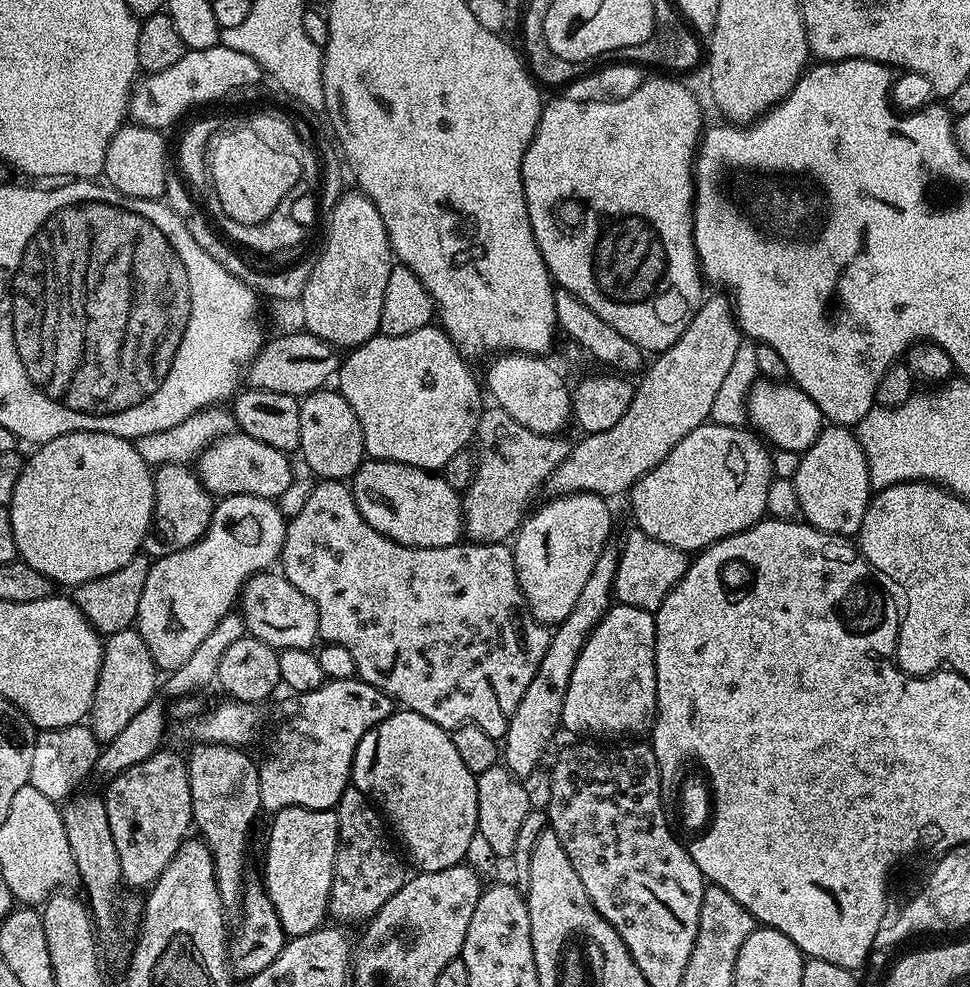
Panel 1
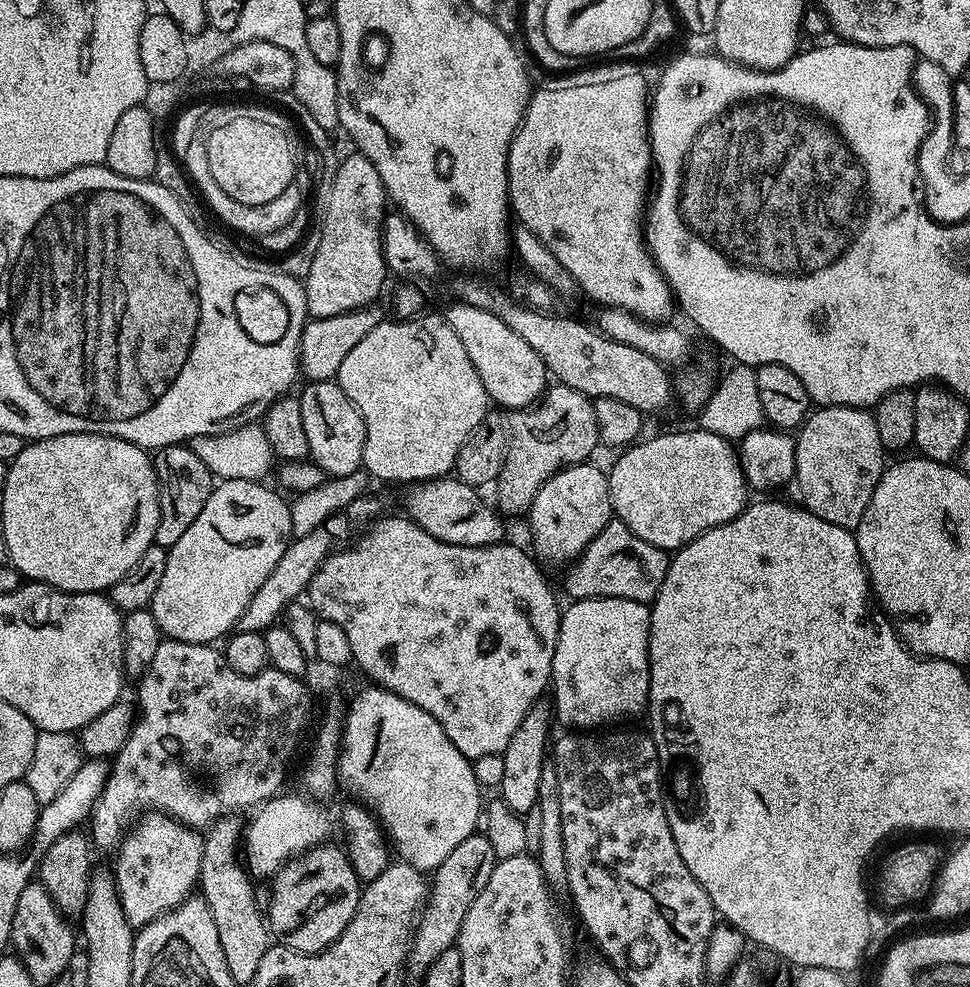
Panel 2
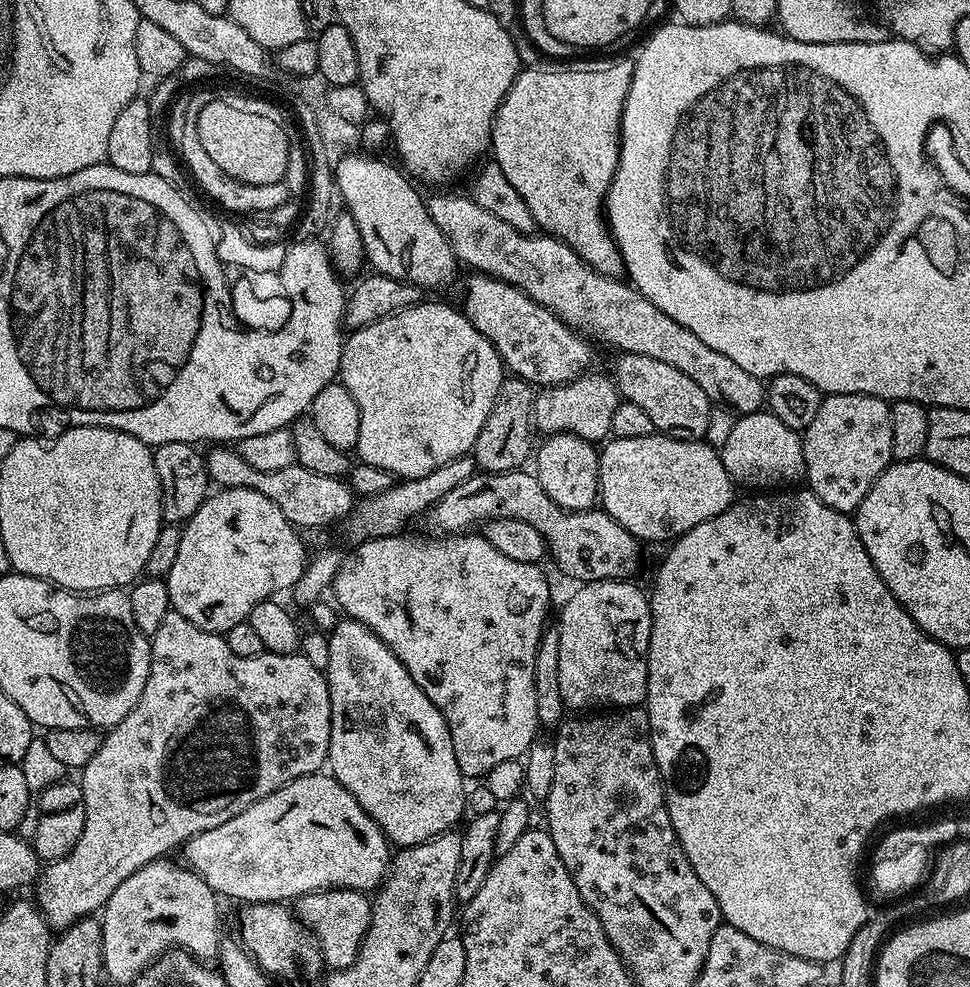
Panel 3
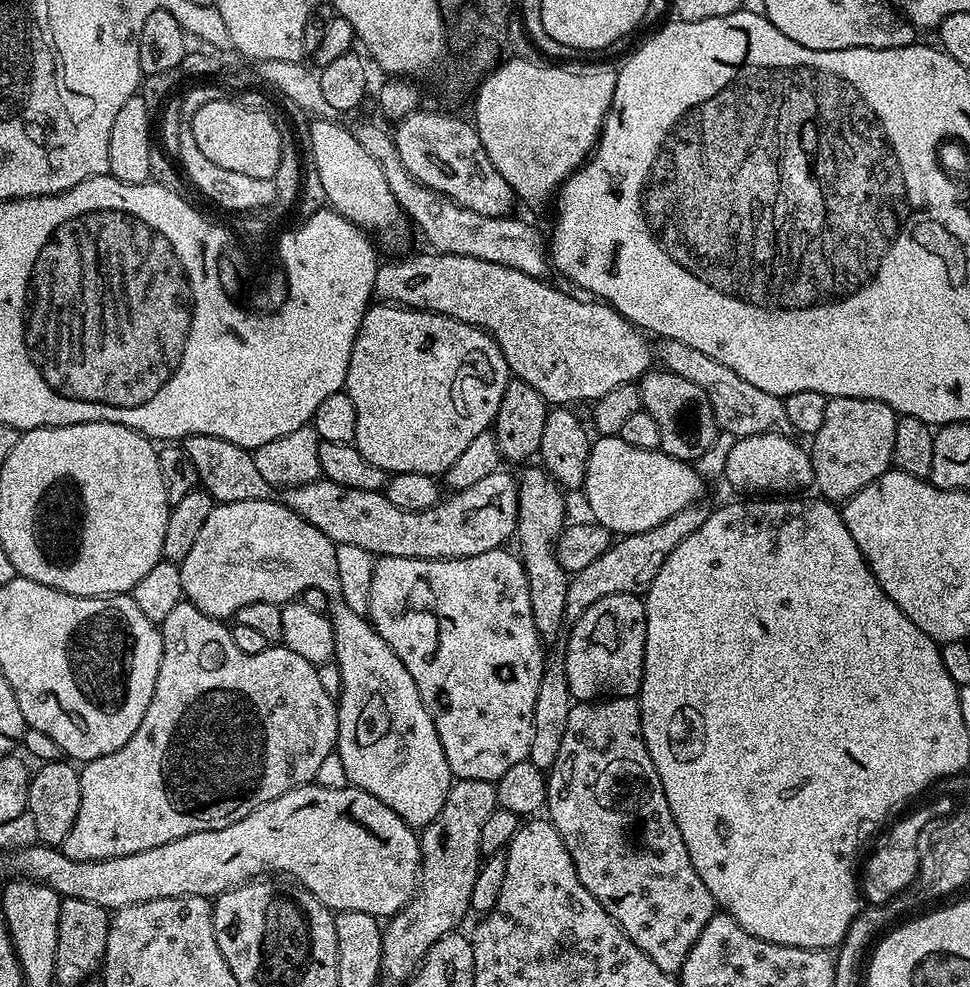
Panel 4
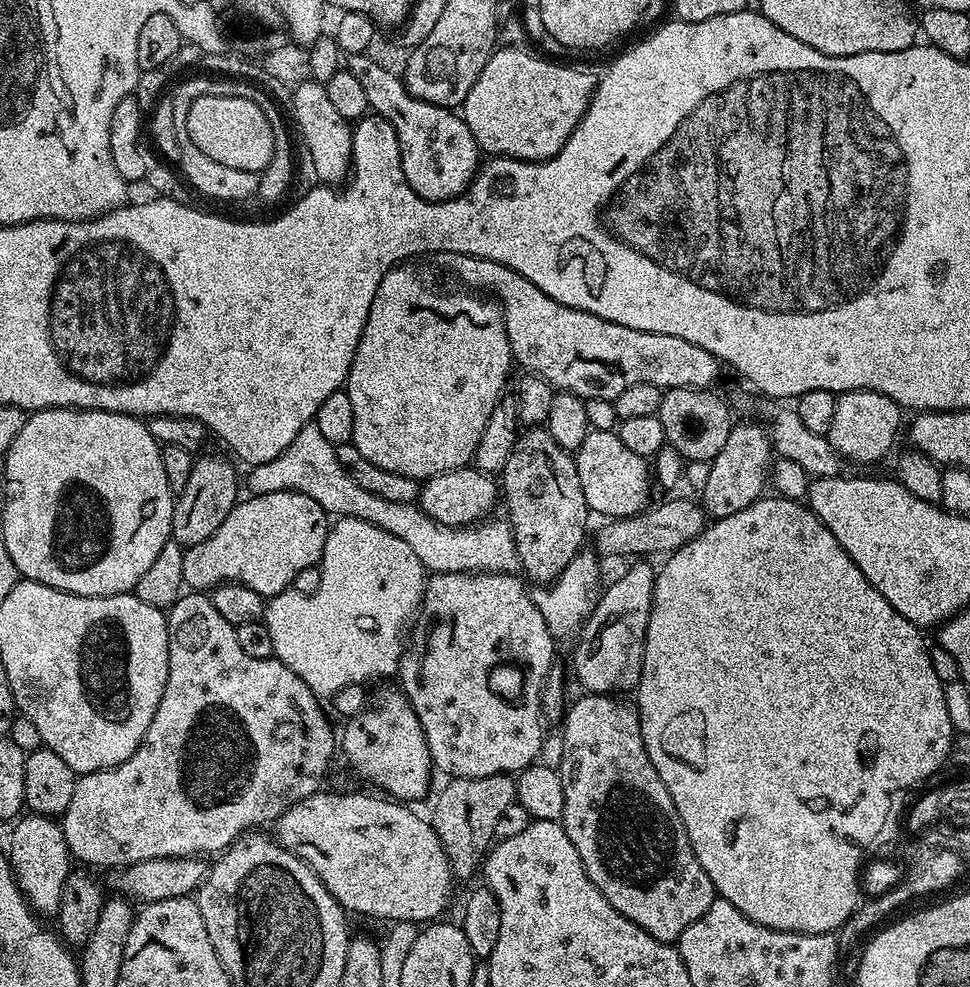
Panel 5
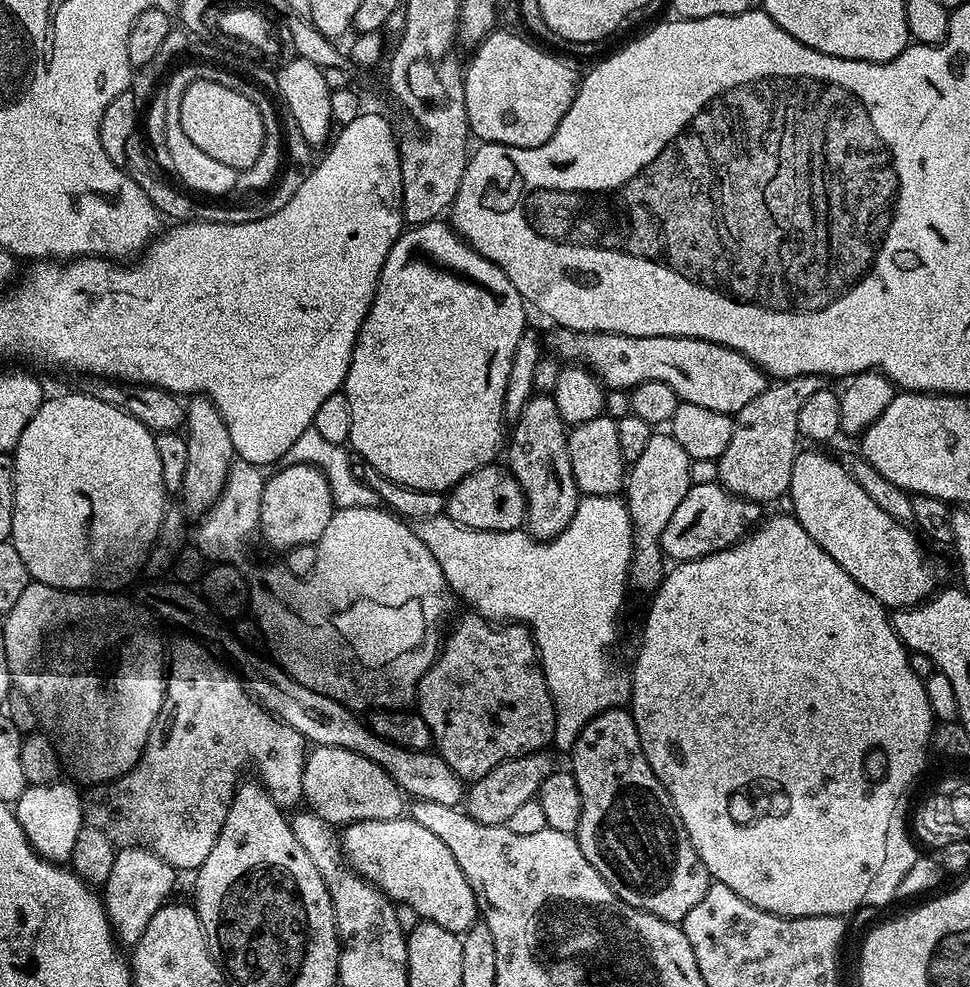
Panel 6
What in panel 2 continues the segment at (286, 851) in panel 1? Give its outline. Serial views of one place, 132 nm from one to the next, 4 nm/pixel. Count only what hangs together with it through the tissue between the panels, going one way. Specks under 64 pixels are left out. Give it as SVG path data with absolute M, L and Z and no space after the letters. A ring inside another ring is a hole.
M332 842L311 848L300 856L293 856L287 864L280 867L270 884L271 896L266 909L266 919L271 935L295 952L314 954L326 950L340 937L342 930L350 926L350 918L354 918L354 910L358 910L361 891L362 881L348 861L347 851L341 847L335 848Z

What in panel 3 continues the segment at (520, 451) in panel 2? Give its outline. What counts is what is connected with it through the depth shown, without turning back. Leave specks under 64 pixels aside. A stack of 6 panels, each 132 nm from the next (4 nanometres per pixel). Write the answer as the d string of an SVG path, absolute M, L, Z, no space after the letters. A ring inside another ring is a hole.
M585 374L565 384L556 384L553 388L540 388L535 393L531 417L537 433L568 432L571 436L593 442L604 442L609 439L614 422L614 410L618 410L622 397L611 375L592 375Z

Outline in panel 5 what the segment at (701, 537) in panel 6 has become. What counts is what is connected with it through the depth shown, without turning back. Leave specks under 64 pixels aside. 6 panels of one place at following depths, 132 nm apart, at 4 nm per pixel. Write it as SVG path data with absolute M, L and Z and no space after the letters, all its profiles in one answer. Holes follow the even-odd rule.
M695 499L692 500L668 500L665 504L649 507L637 516L621 516L609 519L596 532L596 545L594 551L597 557L604 556L632 556L628 558L644 558L647 552L664 552L671 554L676 552L686 542L690 542L699 532L706 527L706 513Z

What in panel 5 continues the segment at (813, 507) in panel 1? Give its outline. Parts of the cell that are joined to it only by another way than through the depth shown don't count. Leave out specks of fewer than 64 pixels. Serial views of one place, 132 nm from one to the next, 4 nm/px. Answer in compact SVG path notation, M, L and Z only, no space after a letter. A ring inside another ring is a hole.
M859 388L856 392L841 392L834 406L834 419L830 421L828 441L845 461L856 464L872 464L880 460L892 448L896 431L900 428L902 409L889 396Z

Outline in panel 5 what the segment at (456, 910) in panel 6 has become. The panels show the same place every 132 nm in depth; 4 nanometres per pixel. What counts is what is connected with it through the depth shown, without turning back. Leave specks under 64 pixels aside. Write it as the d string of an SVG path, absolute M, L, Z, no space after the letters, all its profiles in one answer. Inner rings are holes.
M327 790L315 792L313 796L302 798L302 802L298 802L284 811L283 816L280 817L275 825L275 828L277 827L275 835L286 851L292 852L298 858L302 858L302 862L306 862L306 866L310 866L310 870L314 870L314 874L318 874L318 878L324 883L326 890L330 890L330 894L340 903L345 913L352 914L352 912L357 912L360 916L373 916L376 920L386 920L386 922L397 920L432 922L437 918L443 917L440 915L443 914L444 907L447 906L448 899L452 896L454 877L450 862L446 858L446 850L442 846L438 834L433 830L431 823L425 817L423 820L418 813L411 812L408 809L411 807L407 803L397 802L380 794L372 795L376 796L367 796L364 792L327 792Z

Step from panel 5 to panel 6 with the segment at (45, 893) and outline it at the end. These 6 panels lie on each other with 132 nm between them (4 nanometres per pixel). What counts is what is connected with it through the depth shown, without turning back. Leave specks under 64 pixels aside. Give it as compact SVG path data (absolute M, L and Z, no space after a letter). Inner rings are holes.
M57 782L54 784L29 784L14 805L18 826L26 836L32 849L43 860L57 866L69 863L74 854L74 842L78 834L86 827L84 819L84 801L77 785Z

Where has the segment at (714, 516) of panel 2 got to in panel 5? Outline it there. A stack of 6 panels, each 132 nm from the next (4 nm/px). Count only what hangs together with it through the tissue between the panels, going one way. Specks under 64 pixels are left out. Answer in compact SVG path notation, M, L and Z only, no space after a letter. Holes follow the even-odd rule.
M589 431L582 446L574 453L576 469L578 470L578 482L582 482L582 494L586 494L586 502L593 513L600 518L619 518L621 516L637 516L649 507L648 491L654 488L650 479L650 464L645 457L634 454L627 446L622 446L619 435L615 431L594 432Z

